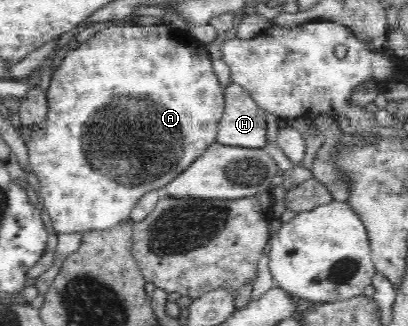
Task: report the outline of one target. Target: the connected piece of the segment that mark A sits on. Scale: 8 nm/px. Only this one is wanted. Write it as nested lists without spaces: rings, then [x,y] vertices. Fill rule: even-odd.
[[[161,23],[157,26],[143,27],[125,25],[123,27],[111,27],[105,31],[99,31],[91,39],[80,44],[73,44],[65,54],[57,70],[52,73],[49,90],[46,93],[48,102],[48,116],[46,120],[38,124],[22,125],[16,123],[20,137],[27,146],[29,158],[29,171],[39,181],[39,195],[43,197],[45,208],[52,225],[57,233],[74,233],[98,231],[113,227],[119,222],[130,217],[134,205],[149,191],[164,188],[167,183],[175,179],[184,168],[189,167],[197,157],[207,151],[216,142],[219,120],[224,116],[224,89],[211,66],[211,56],[207,47],[186,29],[170,29]]]

